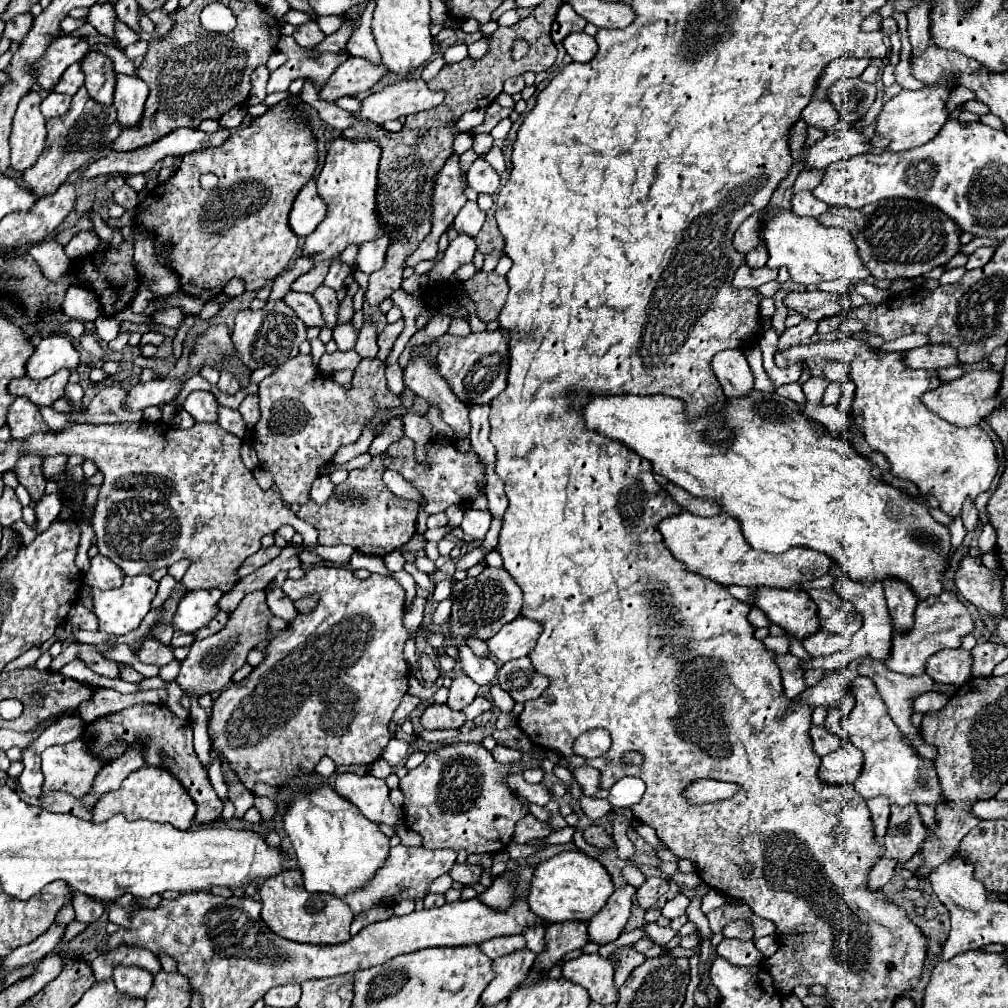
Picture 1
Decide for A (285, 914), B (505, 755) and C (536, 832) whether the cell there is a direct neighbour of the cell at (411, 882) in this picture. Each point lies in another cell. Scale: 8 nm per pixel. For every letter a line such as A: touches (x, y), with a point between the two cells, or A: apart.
A: touches (349, 906)
B: apart
C: apart

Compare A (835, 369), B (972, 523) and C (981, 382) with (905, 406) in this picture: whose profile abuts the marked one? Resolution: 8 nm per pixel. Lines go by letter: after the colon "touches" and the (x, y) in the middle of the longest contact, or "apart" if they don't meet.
A: touches (839, 361)
B: touches (963, 504)
C: touches (939, 415)

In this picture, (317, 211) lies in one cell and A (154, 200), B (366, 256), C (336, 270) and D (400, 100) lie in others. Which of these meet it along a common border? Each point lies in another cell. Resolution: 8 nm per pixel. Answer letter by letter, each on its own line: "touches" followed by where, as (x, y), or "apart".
A: touches (291, 208)
B: apart
C: apart
D: apart

